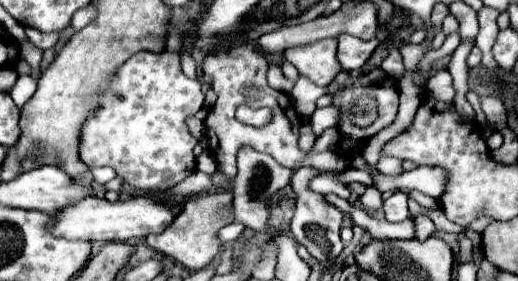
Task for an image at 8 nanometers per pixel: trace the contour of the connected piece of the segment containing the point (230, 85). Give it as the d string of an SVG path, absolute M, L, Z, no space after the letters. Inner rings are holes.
M233 47L233 51L221 51L221 55L207 55L203 61L203 73L211 75L213 83L211 89L217 93L217 103L209 111L205 119L206 136L208 136L209 149L217 161L217 171L223 173L227 179L233 179L237 175L235 167L235 155L237 149L243 145L255 147L257 151L263 151L271 155L279 165L299 169L299 167L313 167L319 171L343 171L349 167L349 161L345 157L333 155L333 153L305 153L297 145L297 133L293 133L293 123L287 115L285 103L289 105L289 99L271 89L267 85L267 61L265 57L255 49L255 47ZM247 103L251 107L269 107L273 111L271 123L263 127L251 127L243 125L241 121L235 119L235 109L237 105Z

